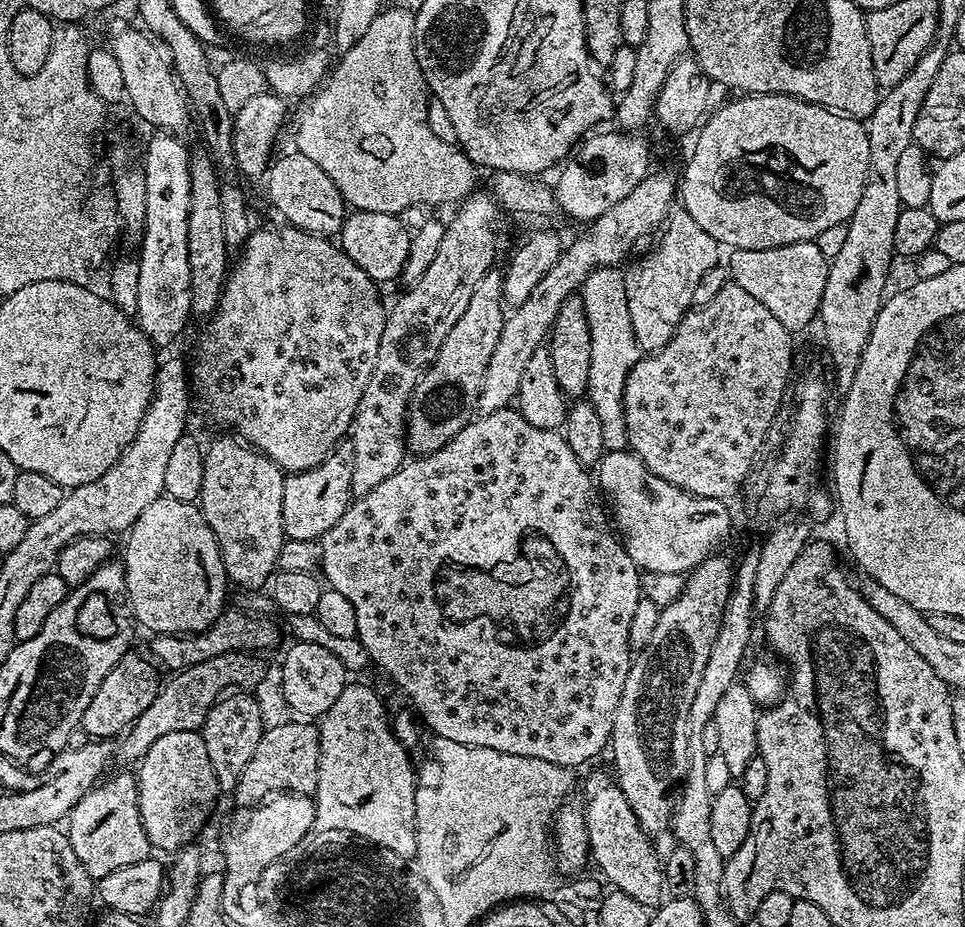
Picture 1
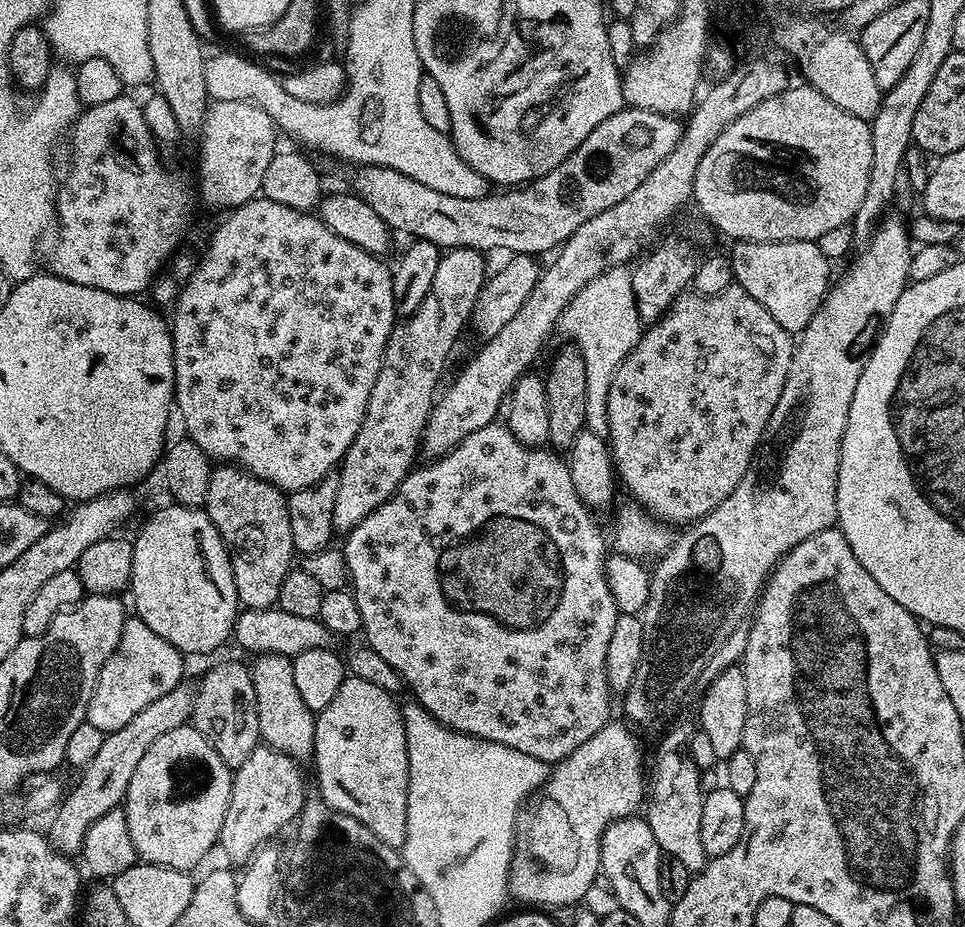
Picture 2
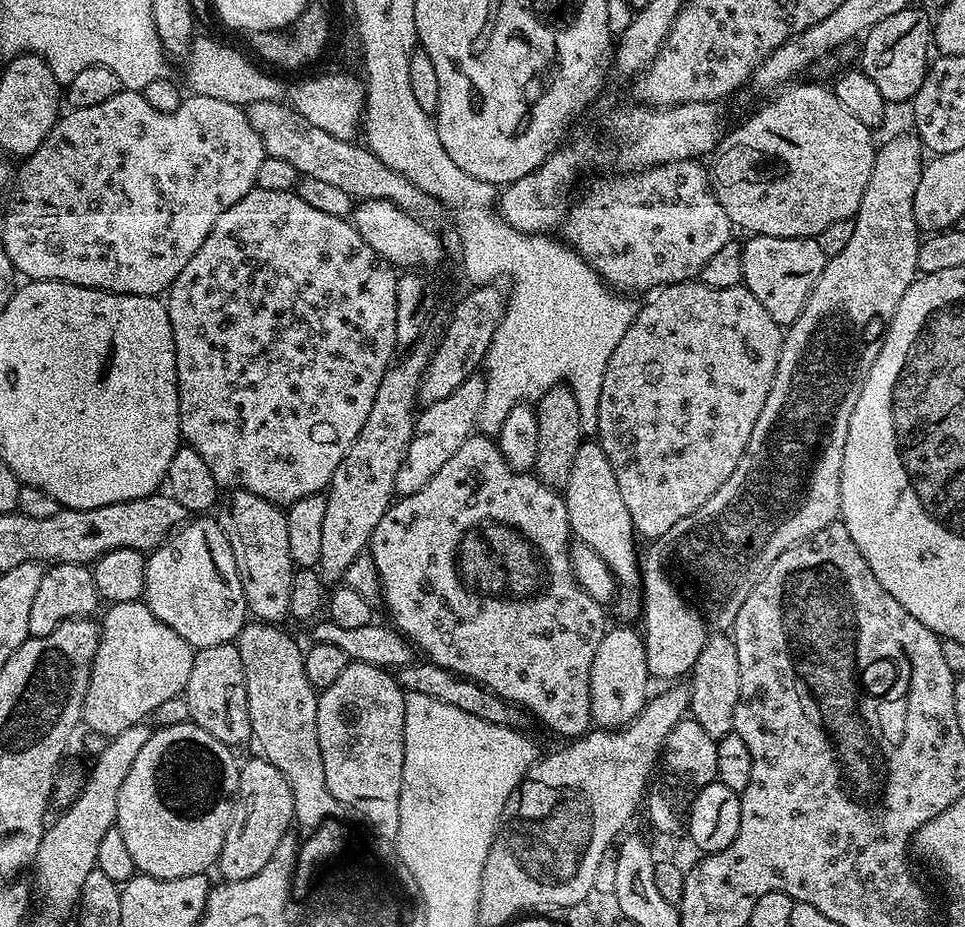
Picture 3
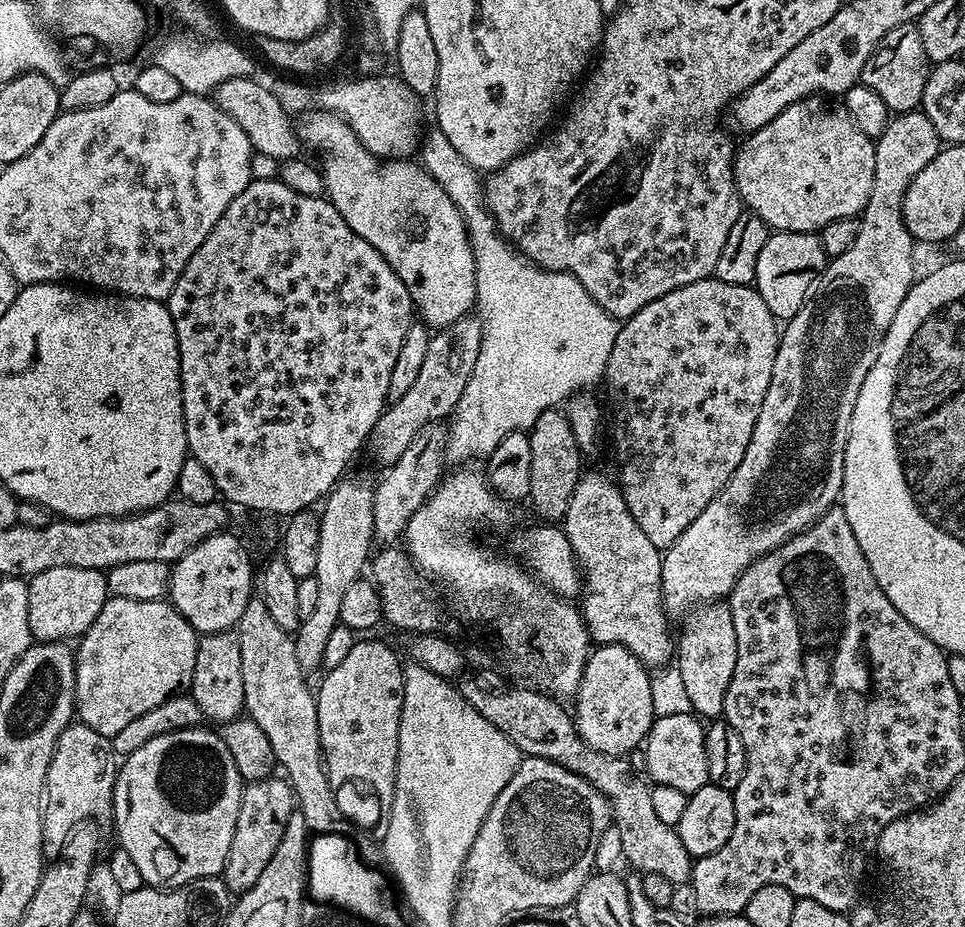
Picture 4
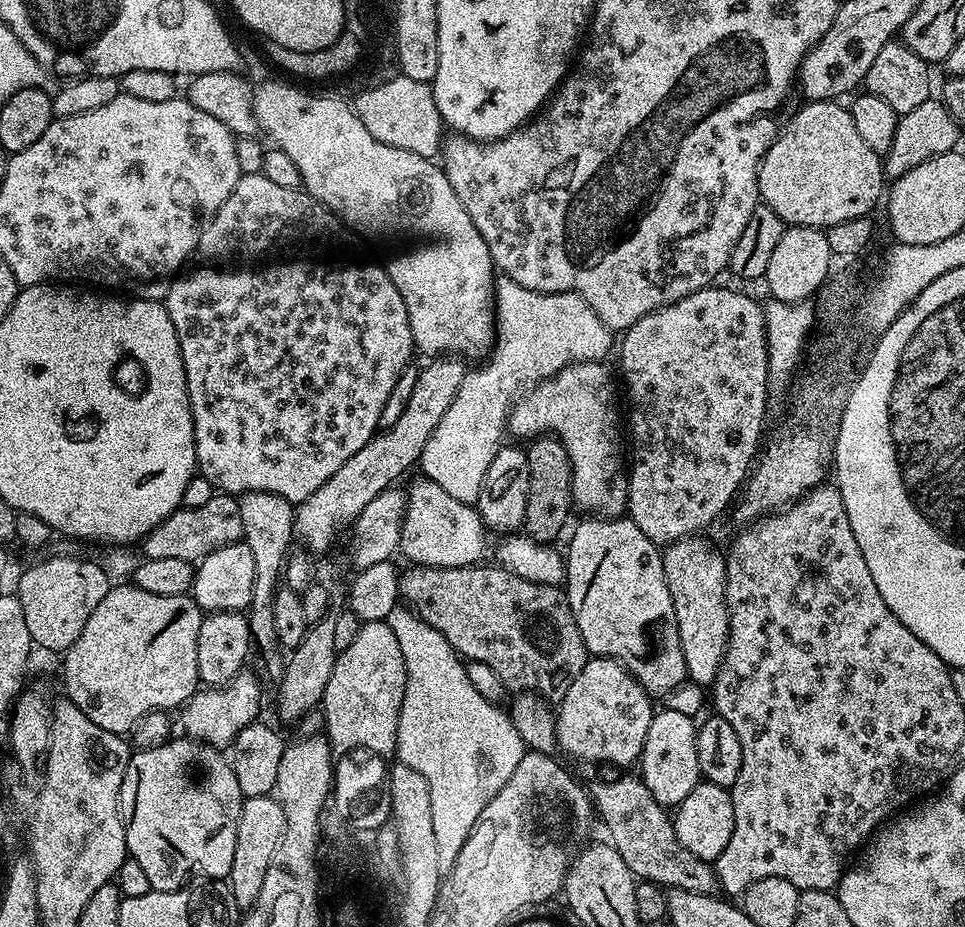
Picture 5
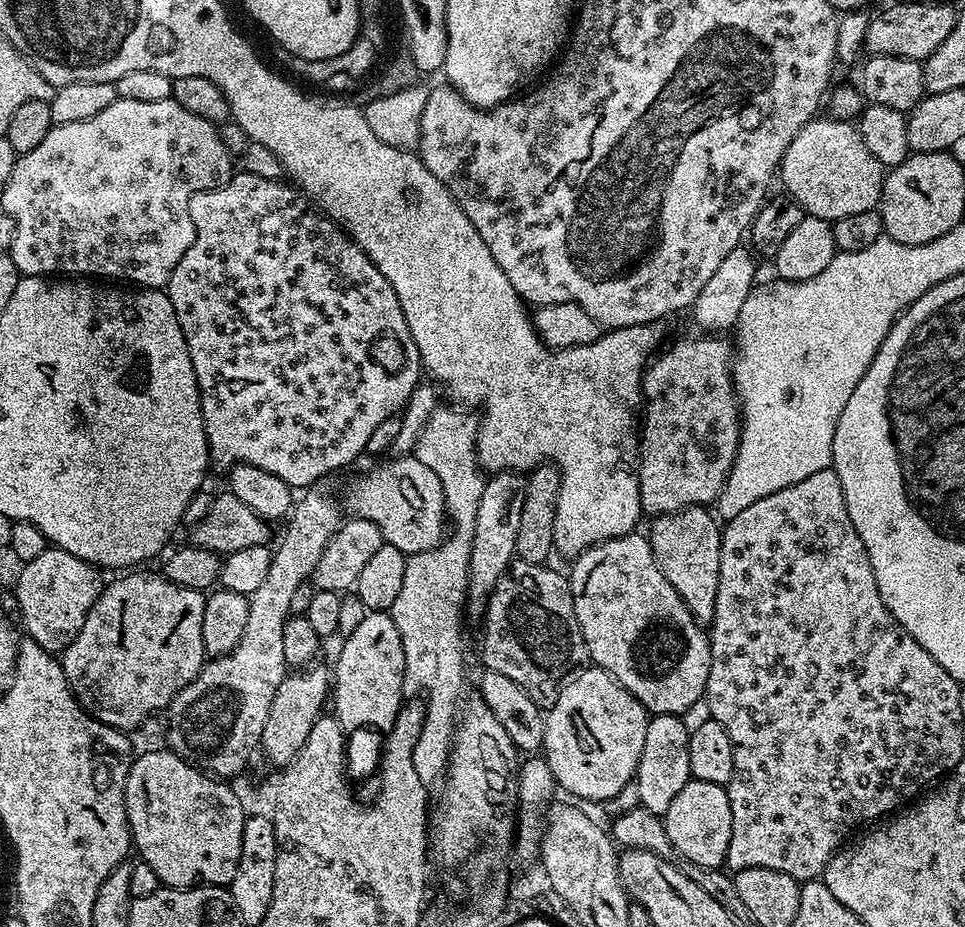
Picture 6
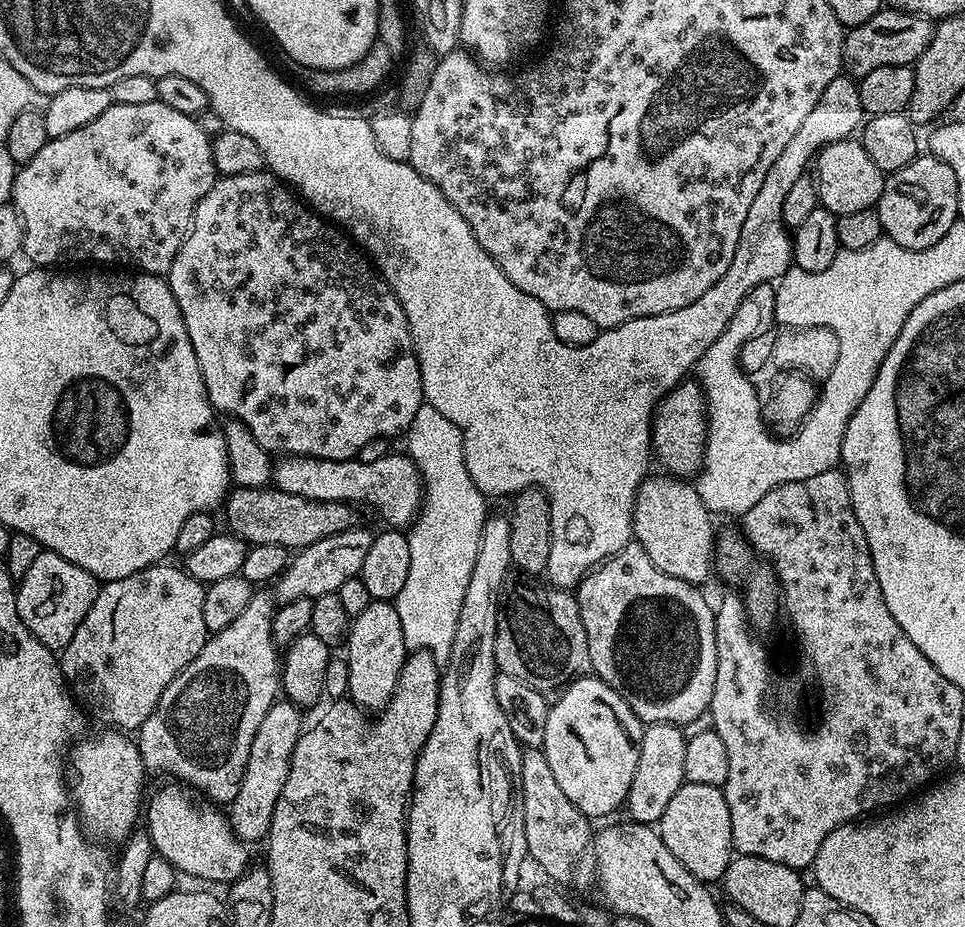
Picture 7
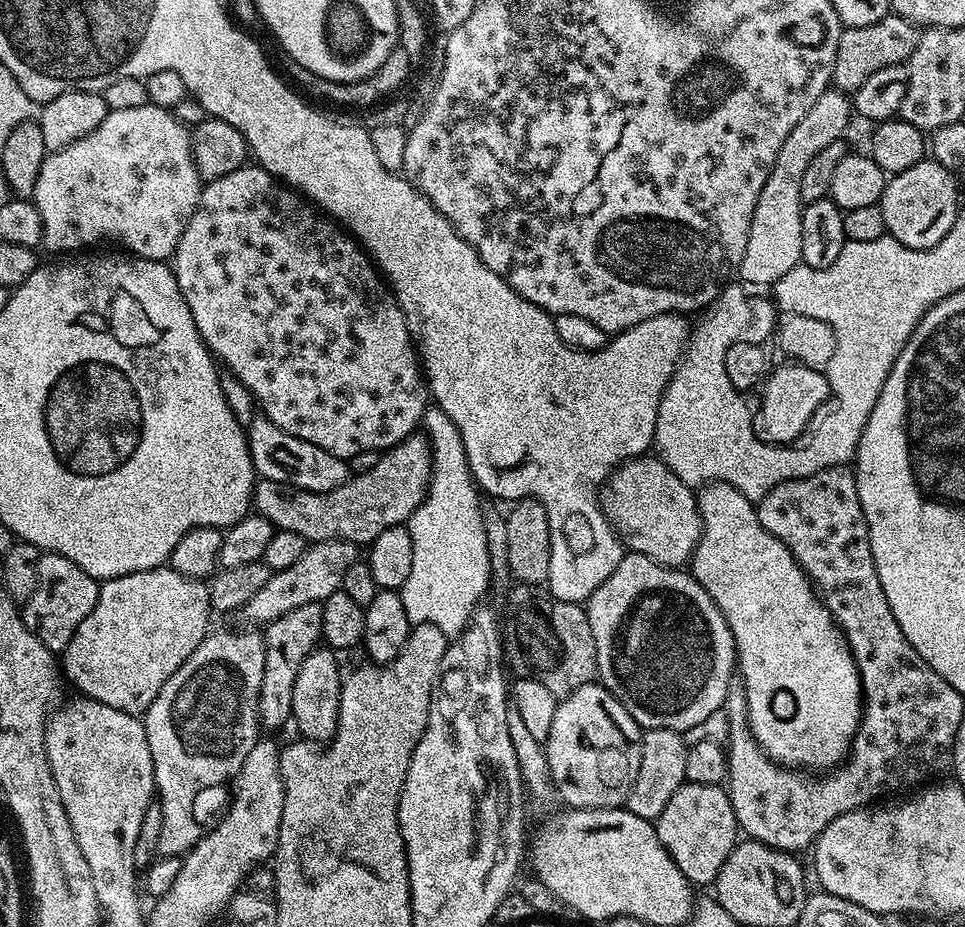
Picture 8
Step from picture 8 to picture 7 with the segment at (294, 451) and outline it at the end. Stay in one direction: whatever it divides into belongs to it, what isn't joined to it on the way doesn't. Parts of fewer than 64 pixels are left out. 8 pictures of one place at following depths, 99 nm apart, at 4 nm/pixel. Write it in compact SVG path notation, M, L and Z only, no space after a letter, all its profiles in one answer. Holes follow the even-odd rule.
M389 454L378 458L378 462L284 456L275 461L272 481L281 492L291 496L301 496L318 502L342 502L353 506L365 504L366 507L373 508L392 530L407 529L419 516L424 499L424 482L420 479L416 463L407 454Z

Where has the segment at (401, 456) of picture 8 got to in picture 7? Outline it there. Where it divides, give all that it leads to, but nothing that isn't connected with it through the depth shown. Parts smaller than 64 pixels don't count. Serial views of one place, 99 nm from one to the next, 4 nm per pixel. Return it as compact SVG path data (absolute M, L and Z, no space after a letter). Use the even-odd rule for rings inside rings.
M275 486L266 488L233 487L223 505L228 515L231 535L239 536L249 545L269 544L289 550L299 550L314 542L322 542L330 534L357 527L357 509L342 502L318 502L301 496L291 496Z

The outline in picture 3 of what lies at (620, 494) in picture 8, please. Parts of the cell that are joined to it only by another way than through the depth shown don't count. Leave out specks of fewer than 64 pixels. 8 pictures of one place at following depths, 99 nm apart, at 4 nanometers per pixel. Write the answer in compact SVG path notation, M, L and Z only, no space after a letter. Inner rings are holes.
M717 634L702 646L702 654L694 662L690 673L690 716L706 730L706 734L720 740L734 729L734 706L738 702L738 650L731 635Z

